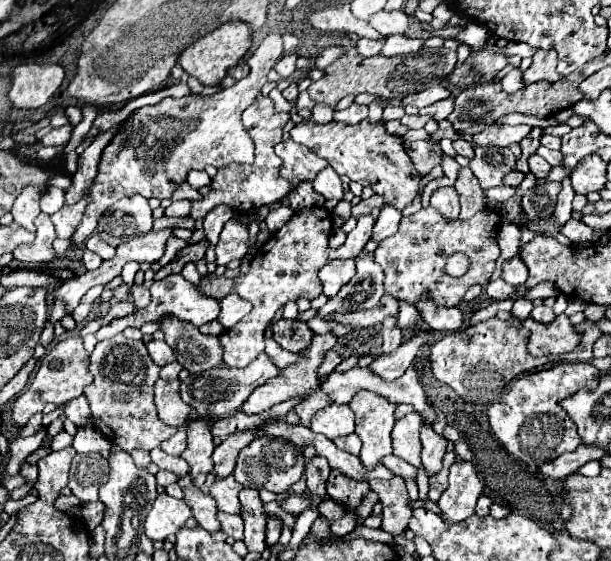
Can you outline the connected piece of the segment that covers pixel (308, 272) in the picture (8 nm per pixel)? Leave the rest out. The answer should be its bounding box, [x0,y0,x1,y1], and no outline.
[203,207,375,367]

